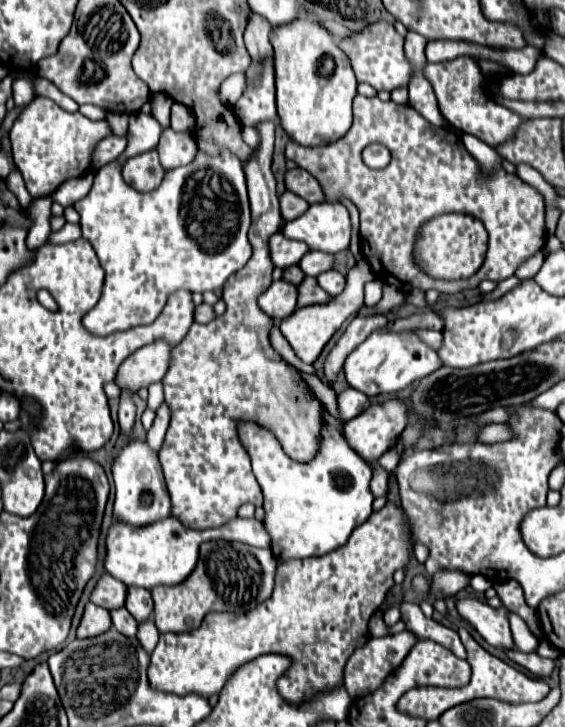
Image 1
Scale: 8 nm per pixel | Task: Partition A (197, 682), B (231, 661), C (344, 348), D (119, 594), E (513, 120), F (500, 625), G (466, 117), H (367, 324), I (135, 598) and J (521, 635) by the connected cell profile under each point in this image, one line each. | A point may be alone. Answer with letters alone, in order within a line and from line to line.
A B
C H
D
E G
F
I
J

